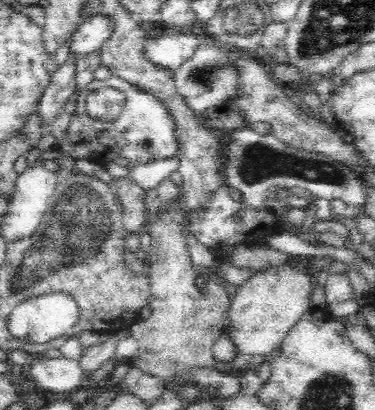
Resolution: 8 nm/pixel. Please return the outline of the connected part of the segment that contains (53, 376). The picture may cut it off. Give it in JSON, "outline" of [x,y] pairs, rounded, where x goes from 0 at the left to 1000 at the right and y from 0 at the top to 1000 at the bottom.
{"outline":[[[171,868],[96,880],[72,902],[107,954],[155,961],[203,959],[227,941],[227,905],[208,878],[187,878]]]}

